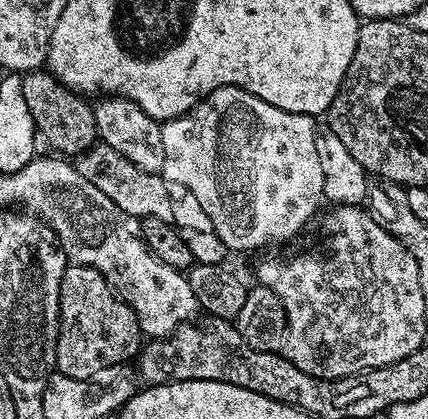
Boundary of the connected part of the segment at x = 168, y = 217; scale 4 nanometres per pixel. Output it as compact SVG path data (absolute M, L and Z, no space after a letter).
M97 142L80 155L74 167L78 174L82 174L82 178L86 178L86 182L94 182L94 186L98 186L98 190L102 190L102 194L106 194L114 206L126 210L126 214L137 218L162 218L162 222L173 223L169 185L157 173L138 170L138 166L122 158L118 150L110 150L110 146Z

